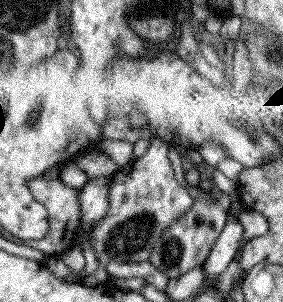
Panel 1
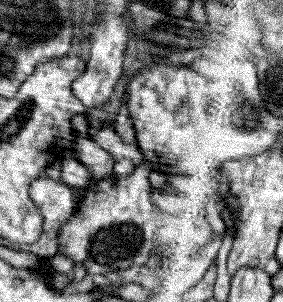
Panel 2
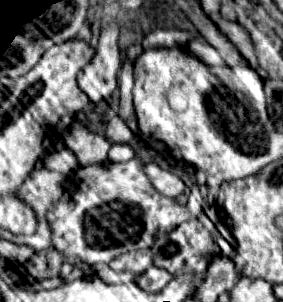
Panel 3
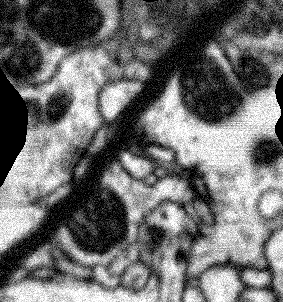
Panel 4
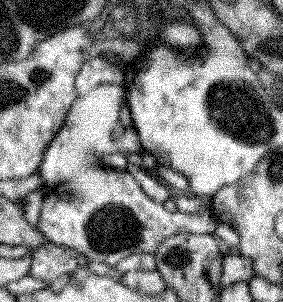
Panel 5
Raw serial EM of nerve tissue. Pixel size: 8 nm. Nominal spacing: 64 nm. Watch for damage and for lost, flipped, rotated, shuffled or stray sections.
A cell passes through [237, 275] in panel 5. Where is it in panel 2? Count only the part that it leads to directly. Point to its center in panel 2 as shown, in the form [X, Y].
[203, 290]

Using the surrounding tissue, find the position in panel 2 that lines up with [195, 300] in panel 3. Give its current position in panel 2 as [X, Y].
[194, 293]

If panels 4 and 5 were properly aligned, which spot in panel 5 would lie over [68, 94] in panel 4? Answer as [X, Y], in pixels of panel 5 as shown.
[47, 74]

